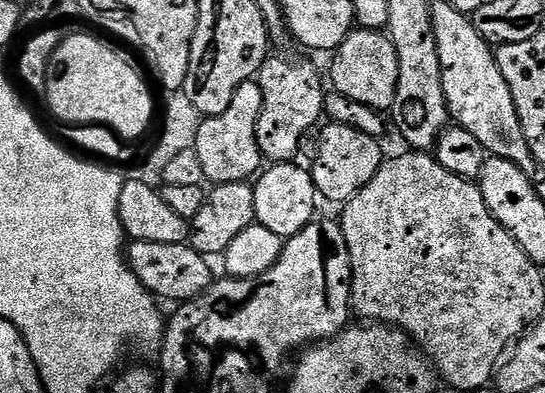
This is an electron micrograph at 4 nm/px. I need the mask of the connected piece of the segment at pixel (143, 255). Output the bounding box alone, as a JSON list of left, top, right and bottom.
[125,241,213,303]

